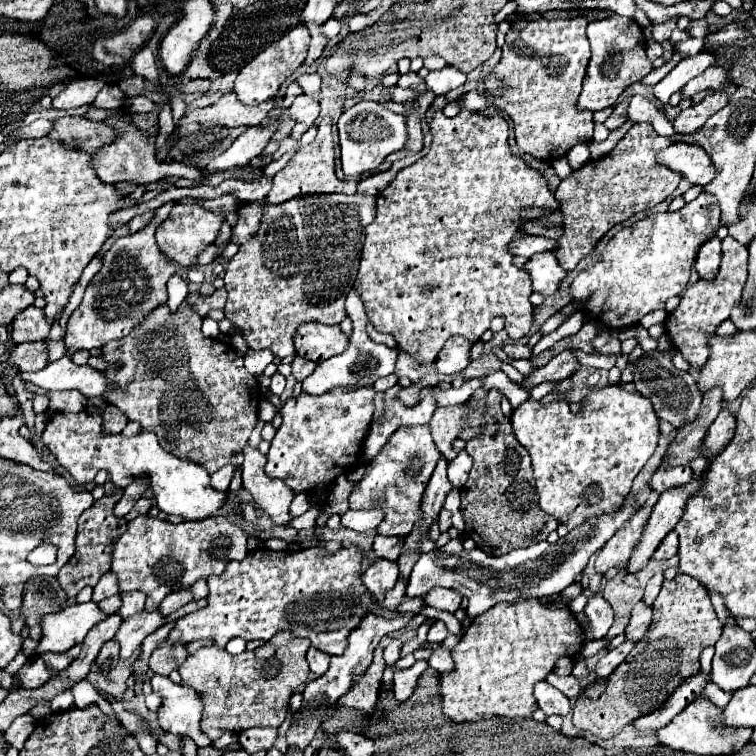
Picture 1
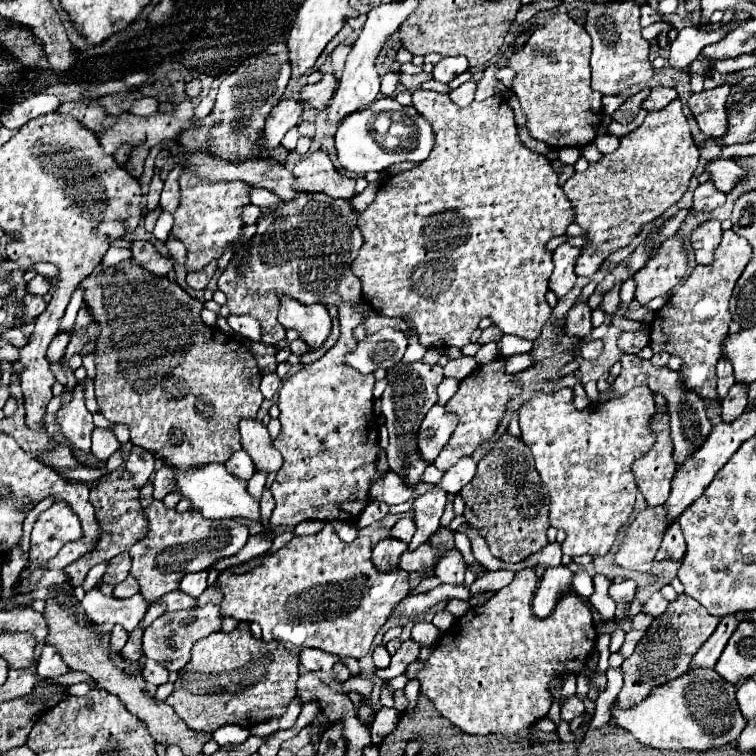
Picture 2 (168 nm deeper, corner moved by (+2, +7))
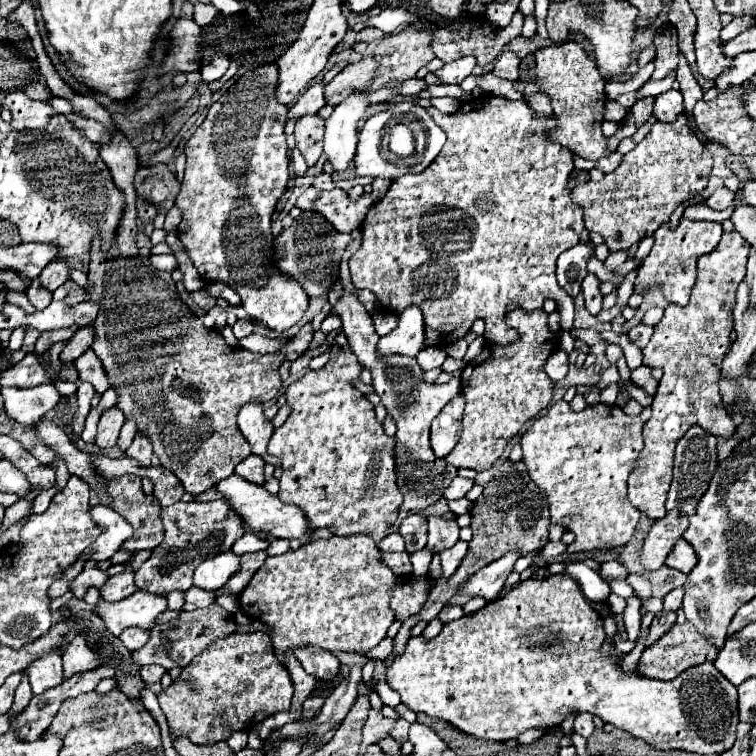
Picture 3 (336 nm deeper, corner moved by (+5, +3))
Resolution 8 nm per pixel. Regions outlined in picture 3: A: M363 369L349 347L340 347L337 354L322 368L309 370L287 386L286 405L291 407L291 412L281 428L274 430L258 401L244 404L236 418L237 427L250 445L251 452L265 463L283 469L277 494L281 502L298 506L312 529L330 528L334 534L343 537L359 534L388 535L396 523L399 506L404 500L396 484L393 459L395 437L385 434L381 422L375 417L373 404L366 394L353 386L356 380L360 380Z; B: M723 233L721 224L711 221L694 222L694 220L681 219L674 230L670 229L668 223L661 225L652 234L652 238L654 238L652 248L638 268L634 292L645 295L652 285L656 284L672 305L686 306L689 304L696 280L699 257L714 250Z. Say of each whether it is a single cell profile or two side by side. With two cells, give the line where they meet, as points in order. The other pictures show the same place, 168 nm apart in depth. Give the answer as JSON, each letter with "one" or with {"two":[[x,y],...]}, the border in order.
{"A":{"two":[[274,430],[268,440],[267,451],[278,459],[280,466]]},"B":"one"}

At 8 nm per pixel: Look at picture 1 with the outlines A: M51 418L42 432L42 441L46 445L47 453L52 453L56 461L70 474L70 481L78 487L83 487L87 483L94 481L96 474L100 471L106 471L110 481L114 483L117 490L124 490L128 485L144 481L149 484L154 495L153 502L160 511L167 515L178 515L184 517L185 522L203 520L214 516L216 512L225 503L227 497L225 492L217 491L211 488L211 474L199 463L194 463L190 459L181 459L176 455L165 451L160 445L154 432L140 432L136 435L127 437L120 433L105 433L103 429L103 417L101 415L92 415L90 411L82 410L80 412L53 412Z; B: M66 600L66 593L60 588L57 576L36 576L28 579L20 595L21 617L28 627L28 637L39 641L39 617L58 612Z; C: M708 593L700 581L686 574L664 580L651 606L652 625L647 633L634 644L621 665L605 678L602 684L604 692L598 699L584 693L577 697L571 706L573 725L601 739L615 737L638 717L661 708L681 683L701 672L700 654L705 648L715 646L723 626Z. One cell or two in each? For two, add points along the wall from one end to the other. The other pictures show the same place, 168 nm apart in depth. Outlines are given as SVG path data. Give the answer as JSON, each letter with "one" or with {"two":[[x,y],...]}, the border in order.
{"A":"one","B":"one","C":"one"}

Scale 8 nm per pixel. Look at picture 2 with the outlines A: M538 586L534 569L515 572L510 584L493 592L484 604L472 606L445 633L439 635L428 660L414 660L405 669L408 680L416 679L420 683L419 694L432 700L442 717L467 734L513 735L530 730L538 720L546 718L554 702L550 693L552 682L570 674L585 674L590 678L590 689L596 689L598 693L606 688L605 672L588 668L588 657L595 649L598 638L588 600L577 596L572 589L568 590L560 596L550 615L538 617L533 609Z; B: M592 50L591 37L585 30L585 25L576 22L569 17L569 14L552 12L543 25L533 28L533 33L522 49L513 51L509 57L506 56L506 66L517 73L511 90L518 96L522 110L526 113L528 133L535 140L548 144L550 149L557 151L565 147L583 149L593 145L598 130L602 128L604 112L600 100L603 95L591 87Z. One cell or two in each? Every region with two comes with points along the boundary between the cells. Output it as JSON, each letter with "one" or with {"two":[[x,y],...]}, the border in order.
{"A":"one","B":"one"}

